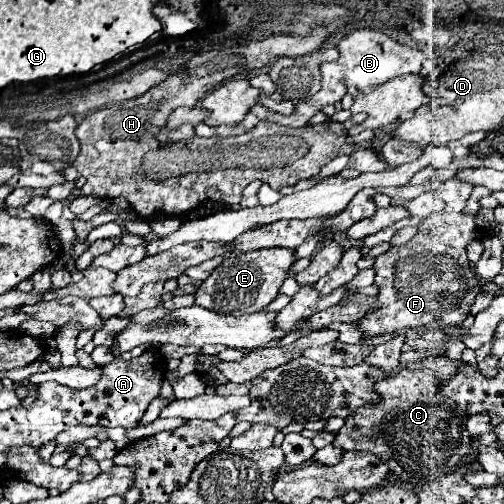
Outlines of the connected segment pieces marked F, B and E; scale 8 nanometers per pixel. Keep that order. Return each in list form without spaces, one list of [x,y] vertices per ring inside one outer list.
[[[452,178],[440,184],[436,192],[446,202],[444,210],[428,216],[408,244],[392,248],[376,258],[374,268],[376,286],[380,288],[380,308],[364,320],[354,322],[362,332],[362,338],[394,334],[402,328],[420,328],[434,322],[442,326],[462,326],[470,314],[474,298],[480,292],[480,284],[466,258],[466,246],[470,240],[484,236],[484,232],[476,226],[474,216],[466,216],[462,212],[472,192],[472,184]]]
[[[360,28],[360,30],[350,32],[348,36],[344,36],[338,42],[336,48],[340,52],[340,58],[334,60],[334,62],[324,62],[320,66],[320,70],[322,70],[322,88],[320,88],[320,92],[316,92],[310,100],[296,104],[296,108],[294,108],[294,112],[290,116],[282,116],[278,112],[270,112],[270,110],[266,110],[266,108],[262,108],[258,104],[252,108],[252,112],[258,118],[262,118],[262,120],[270,120],[270,122],[278,122],[278,124],[284,124],[284,126],[300,128],[300,126],[306,126],[308,120],[318,110],[322,110],[322,106],[340,102],[342,96],[346,94],[348,86],[356,86],[360,92],[368,94],[376,84],[384,84],[384,82],[392,80],[394,76],[418,74],[422,70],[424,60],[426,60],[426,54],[420,52],[418,48],[410,48],[410,46],[398,44],[396,40],[386,36],[384,32],[370,30],[370,28]]]
[[[262,248],[246,254],[234,254],[216,266],[210,278],[200,284],[194,295],[195,304],[230,316],[260,312],[278,296],[294,262],[296,256],[290,248]]]

